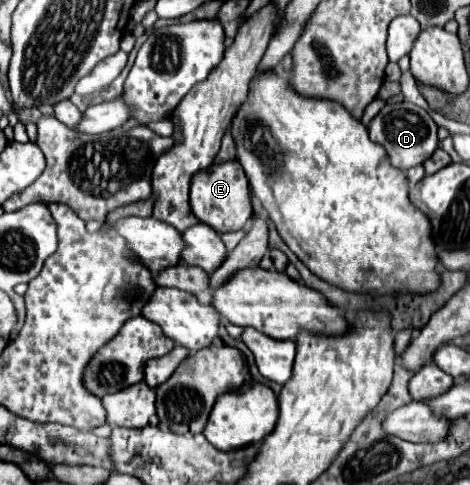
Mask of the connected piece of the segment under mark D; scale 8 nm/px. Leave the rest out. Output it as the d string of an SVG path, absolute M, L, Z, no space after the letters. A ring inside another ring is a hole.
M409 101L385 105L377 113L377 117L371 121L369 137L375 143L385 147L391 165L401 169L401 171L407 171L407 169L411 169L415 165L421 165L425 159L429 159L433 155L433 151L439 145L435 121L429 117L429 113L425 109L421 109L421 107L417 107L417 105L409 103Z

